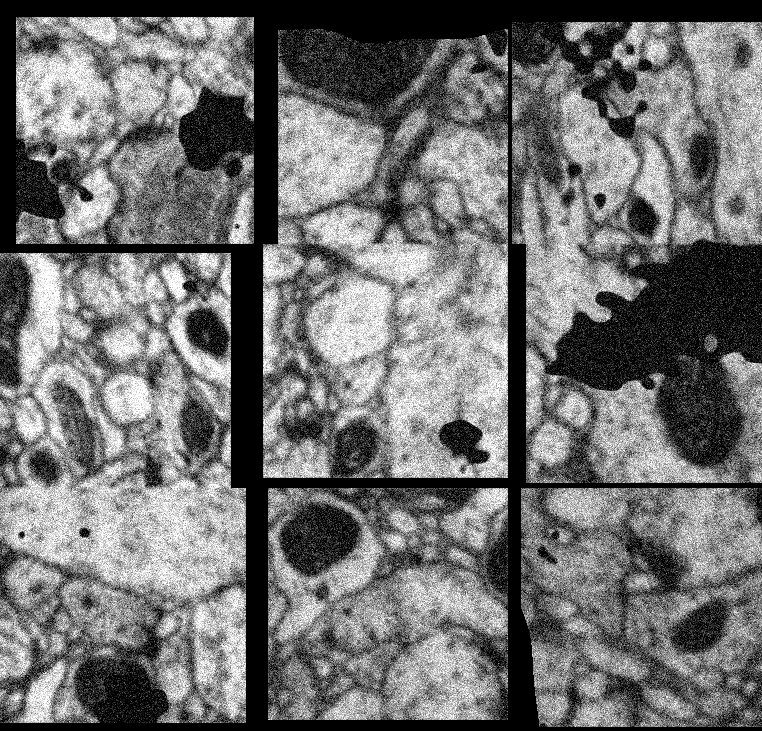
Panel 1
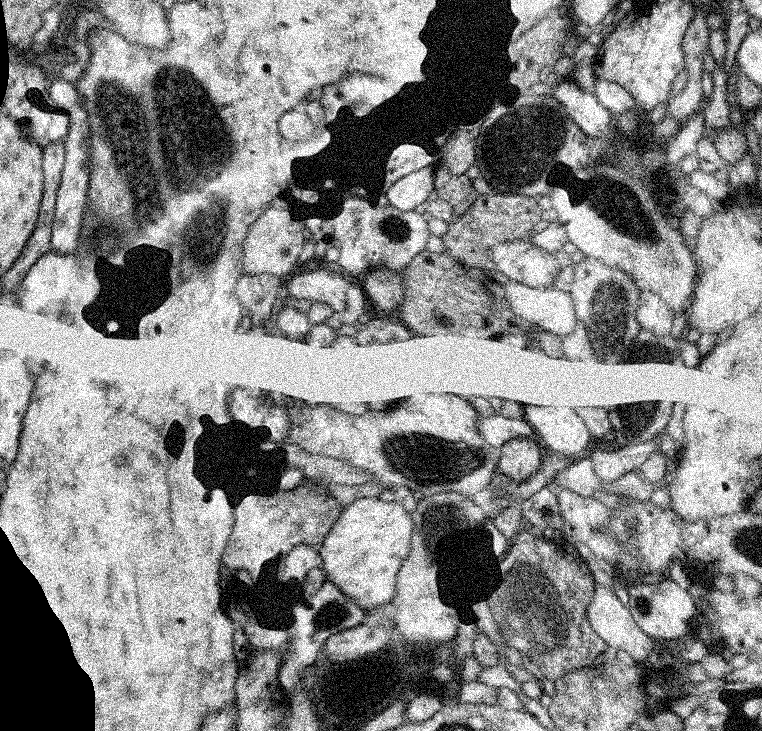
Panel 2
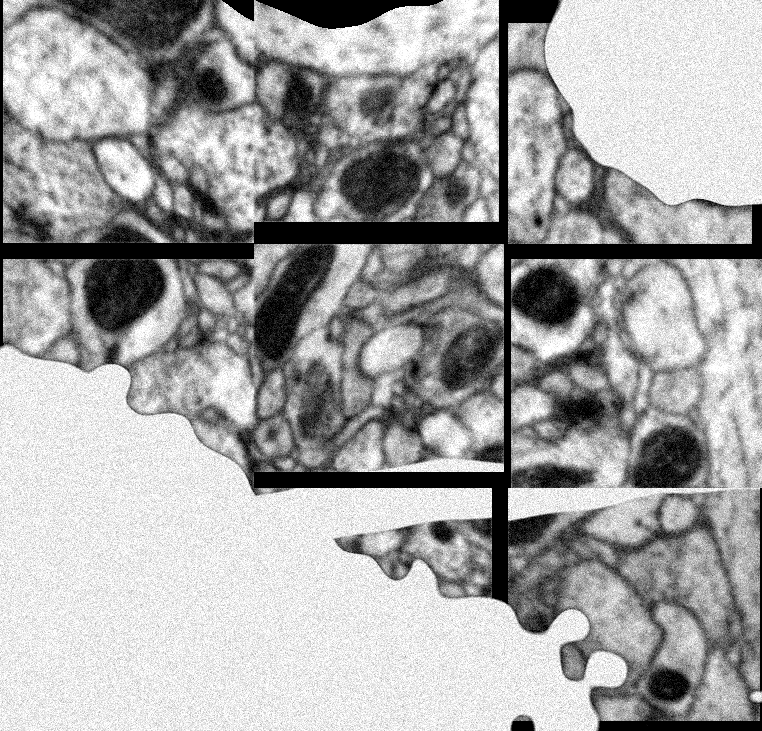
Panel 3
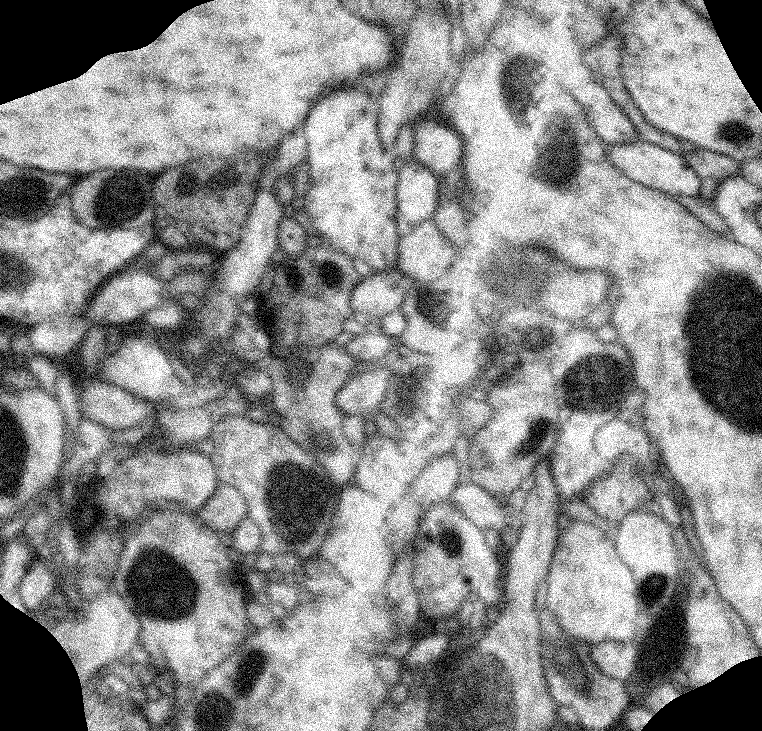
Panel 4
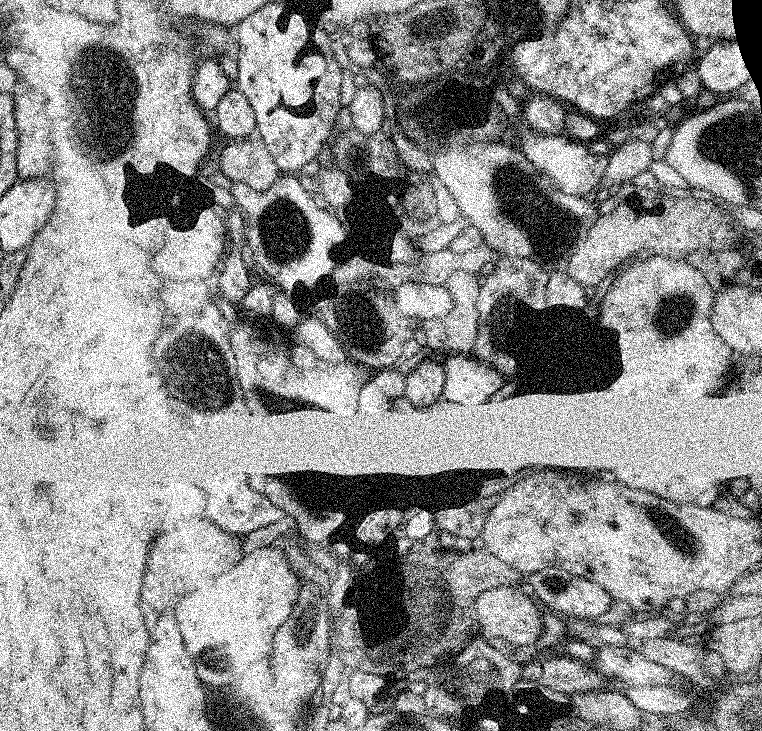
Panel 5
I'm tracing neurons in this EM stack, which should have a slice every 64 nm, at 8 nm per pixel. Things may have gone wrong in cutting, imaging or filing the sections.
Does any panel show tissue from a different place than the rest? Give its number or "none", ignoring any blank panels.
none

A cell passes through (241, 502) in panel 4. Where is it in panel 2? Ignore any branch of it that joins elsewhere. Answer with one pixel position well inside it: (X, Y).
(653, 315)

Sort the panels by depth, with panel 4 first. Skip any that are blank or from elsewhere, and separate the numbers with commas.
4, 5, 3, 1, 2

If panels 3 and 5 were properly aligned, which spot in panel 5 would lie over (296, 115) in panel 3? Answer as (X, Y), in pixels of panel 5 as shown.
(521, 22)

